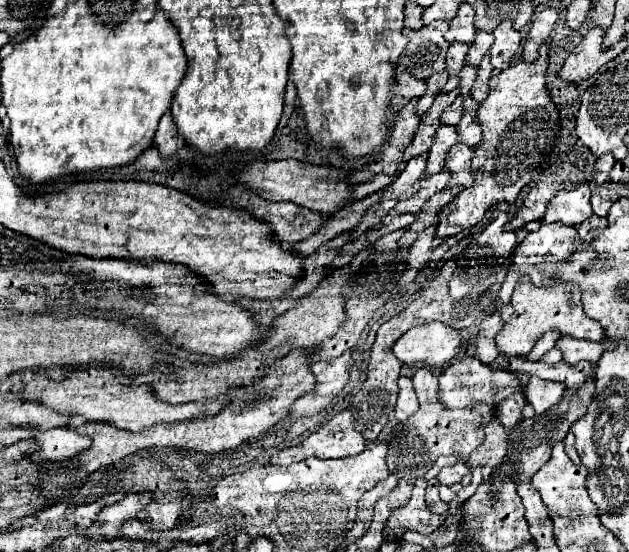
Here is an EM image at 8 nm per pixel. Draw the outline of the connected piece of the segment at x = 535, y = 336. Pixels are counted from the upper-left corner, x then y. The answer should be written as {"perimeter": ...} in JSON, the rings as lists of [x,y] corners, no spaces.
{"perimeter":[[[524,279],[512,295],[512,307],[514,307],[512,317],[504,323],[502,331],[496,335],[496,345],[506,357],[528,355],[534,343],[540,339],[540,335],[552,329],[558,331],[562,337],[570,335],[574,339],[586,339],[586,341],[598,341],[598,343],[606,341],[602,325],[596,323],[594,319],[588,319],[588,315],[584,315],[584,309],[580,303],[580,287],[576,287],[574,283],[560,281],[552,287],[534,287],[528,279]]]}

